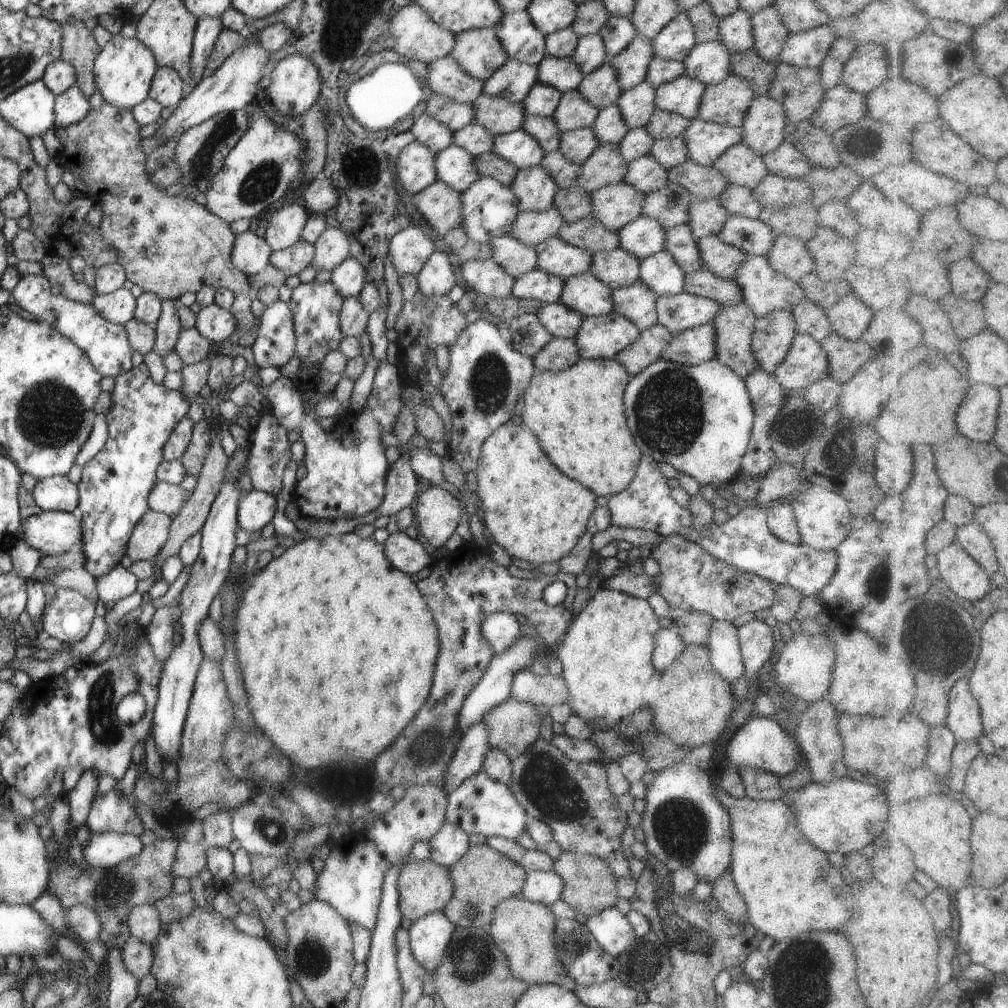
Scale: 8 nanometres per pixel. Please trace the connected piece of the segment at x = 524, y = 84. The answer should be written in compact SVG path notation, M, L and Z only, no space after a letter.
M509 58L500 70L496 70L491 78L484 81L483 94L522 103L528 92L537 84L537 78L537 66Z

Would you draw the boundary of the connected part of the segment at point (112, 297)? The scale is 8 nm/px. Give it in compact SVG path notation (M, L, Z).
M120 287L113 293L94 296L92 301L96 312L99 312L107 321L124 326L133 314L136 299L130 290Z

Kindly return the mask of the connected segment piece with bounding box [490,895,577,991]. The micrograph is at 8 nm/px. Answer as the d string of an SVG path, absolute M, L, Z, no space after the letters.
M516 895L497 904L493 910L492 919L490 936L494 938L498 948L507 958L510 972L514 978L523 980L529 985L552 983L563 986L569 991L575 990L577 985L575 980L566 972L564 965L557 957L553 937L557 918L550 907Z

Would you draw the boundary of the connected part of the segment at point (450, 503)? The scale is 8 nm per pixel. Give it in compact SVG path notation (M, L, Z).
M432 485L416 498L415 527L432 548L440 548L454 534L462 507L461 500L442 487Z

